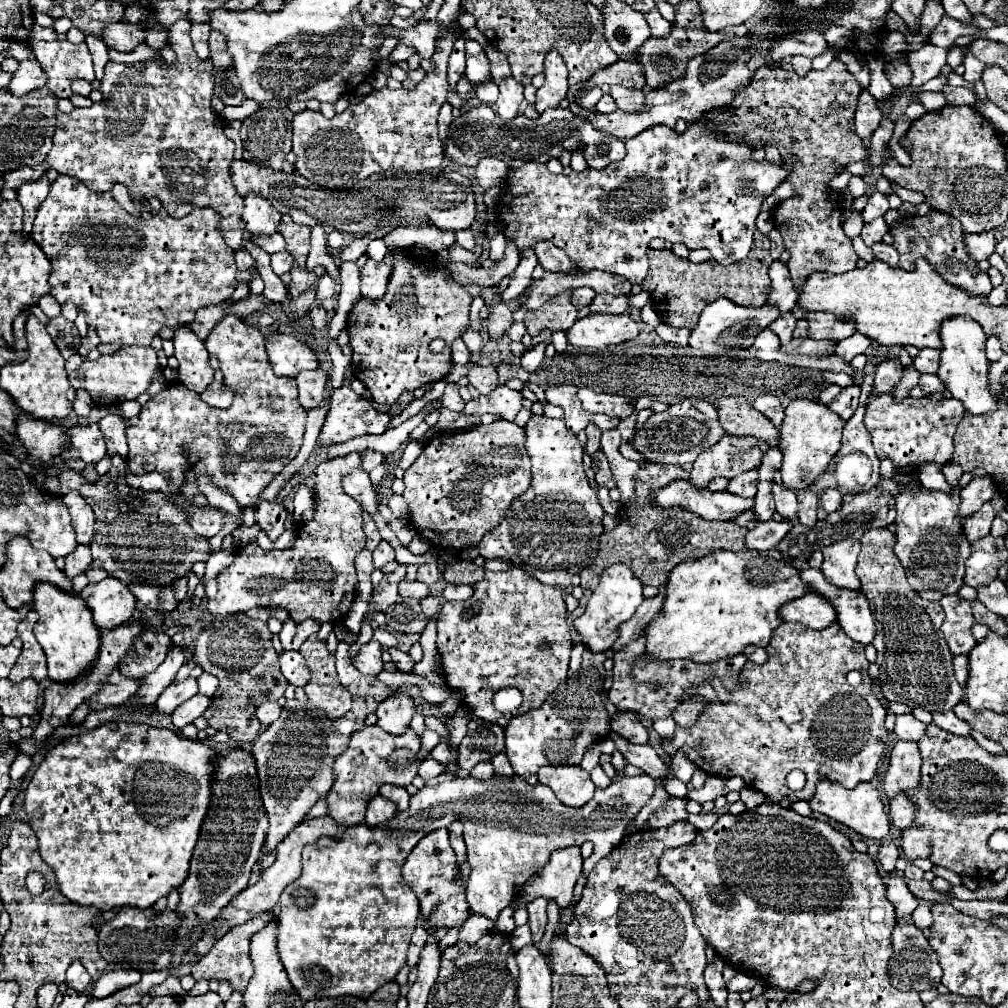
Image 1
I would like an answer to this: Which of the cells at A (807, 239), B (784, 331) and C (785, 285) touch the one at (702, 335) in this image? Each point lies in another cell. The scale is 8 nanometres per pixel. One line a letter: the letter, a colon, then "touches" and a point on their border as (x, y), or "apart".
A: apart
B: touches (775, 321)
C: touches (776, 305)

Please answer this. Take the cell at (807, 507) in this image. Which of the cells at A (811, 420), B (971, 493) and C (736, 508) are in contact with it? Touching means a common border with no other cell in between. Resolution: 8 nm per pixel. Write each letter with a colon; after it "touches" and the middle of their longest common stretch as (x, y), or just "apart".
A: touches (803, 488)
B: apart
C: apart

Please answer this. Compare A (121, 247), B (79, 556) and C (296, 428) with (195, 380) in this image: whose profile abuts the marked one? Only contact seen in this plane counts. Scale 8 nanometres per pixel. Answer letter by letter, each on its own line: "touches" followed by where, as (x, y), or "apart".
A: touches (183, 325)
B: apart
C: touches (188, 388)

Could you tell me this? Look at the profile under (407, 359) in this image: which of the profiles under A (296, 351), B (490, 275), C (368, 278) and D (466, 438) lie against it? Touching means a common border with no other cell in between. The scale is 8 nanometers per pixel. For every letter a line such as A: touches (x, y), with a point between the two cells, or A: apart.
A: apart
B: touches (457, 281)
C: touches (387, 279)
D: apart

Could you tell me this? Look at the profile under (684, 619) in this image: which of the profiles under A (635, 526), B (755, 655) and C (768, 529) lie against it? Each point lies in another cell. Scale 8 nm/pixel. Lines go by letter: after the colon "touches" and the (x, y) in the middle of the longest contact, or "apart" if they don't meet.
A: touches (702, 557)
B: touches (754, 645)
C: touches (761, 550)

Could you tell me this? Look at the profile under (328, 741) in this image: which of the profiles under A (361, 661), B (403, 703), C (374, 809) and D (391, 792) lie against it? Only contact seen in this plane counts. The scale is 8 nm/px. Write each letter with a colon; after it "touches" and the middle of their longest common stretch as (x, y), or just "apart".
A: touches (360, 671)
B: touches (382, 701)
C: apart
D: apart

